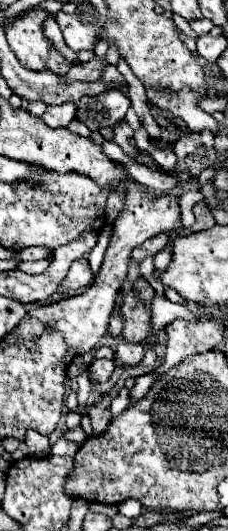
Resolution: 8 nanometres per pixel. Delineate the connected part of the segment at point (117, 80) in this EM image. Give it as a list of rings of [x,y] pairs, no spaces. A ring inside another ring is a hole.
[[[107,65],[105,69],[103,69],[103,75],[101,75],[101,79],[103,81],[107,81],[107,85],[111,85],[111,87],[117,87],[117,89],[121,89],[121,87],[127,87],[127,81],[123,79],[123,75],[117,71],[117,67],[113,67],[113,65]]]

